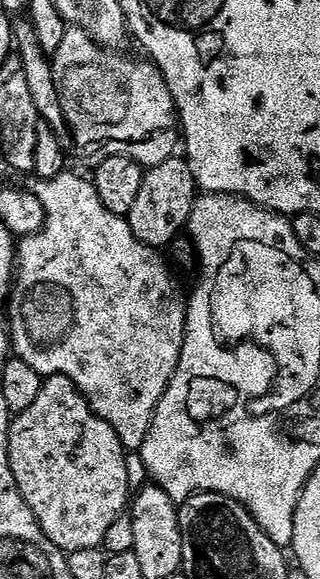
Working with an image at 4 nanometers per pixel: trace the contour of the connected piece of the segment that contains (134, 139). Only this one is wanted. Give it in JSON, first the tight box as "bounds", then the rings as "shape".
{"bounds":[50,27,182,167],"shape":[[[69,27],[58,51],[50,57],[54,87],[58,87],[58,99],[66,115],[68,130],[72,132],[72,141],[92,163],[111,157],[129,157],[140,165],[151,167],[173,157],[181,144],[182,129],[178,124],[176,104],[164,76],[151,60],[135,61],[122,54],[99,45],[84,30]]]}

